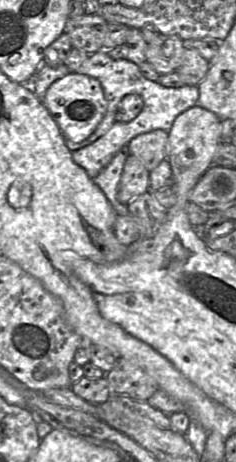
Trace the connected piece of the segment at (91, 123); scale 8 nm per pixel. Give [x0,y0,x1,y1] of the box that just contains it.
[42,72,107,142]

